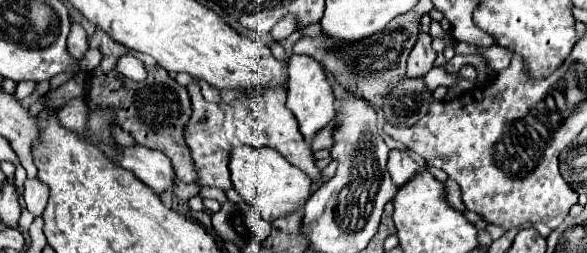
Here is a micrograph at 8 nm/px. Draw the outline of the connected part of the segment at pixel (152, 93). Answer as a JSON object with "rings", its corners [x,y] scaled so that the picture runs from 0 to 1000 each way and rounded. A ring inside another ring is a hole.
{"rings":[[[172,115],[162,123],[162,138],[152,154],[152,178],[165,186],[175,209],[175,241],[165,273],[155,281],[155,352],[148,368],[148,415],[152,423],[162,423],[162,415],[165,423],[179,423],[179,415],[196,423],[199,494],[210,518],[223,526],[237,573],[278,597],[291,628],[305,715],[336,723],[336,676],[329,652],[329,621],[322,605],[322,581],[315,573],[315,534],[312,534],[315,502],[322,486],[322,462],[325,462],[325,399],[322,399],[319,352],[308,344],[281,273],[274,273],[267,257],[267,241],[261,241],[261,225],[223,202],[220,186],[193,162]],[[210,217],[227,217],[244,241],[244,257],[250,273],[247,320],[223,320],[199,281],[199,241]]]}

